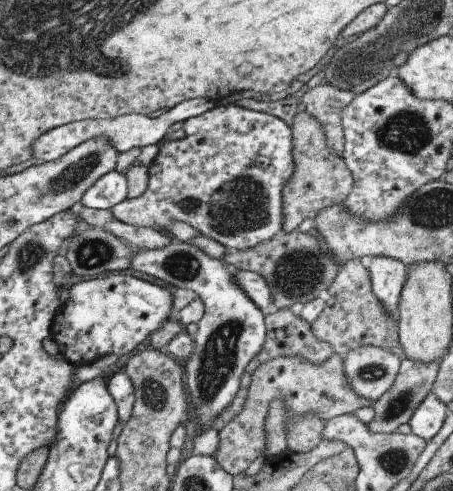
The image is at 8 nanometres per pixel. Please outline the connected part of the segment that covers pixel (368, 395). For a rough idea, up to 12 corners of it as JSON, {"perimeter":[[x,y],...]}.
{"perimeter":[[362,346],[343,355],[355,396],[374,403],[393,386],[396,351]]}

